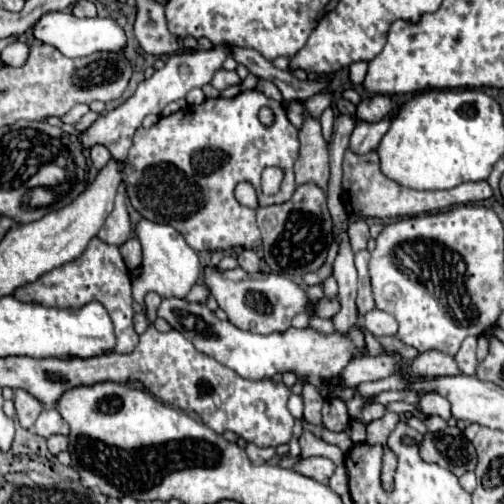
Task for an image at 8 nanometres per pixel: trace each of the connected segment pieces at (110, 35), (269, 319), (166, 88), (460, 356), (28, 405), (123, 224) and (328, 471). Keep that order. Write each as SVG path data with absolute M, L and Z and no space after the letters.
M56 11L56 13L46 13L42 15L34 25L32 25L32 35L46 45L56 47L62 55L66 57L84 57L96 51L122 51L126 45L126 35L124 31L112 21L112 19L78 19L72 13L66 11Z
M208 265L204 267L204 283L232 325L244 331L250 329L258 335L284 333L290 329L292 317L300 311L306 311L306 293L302 287L278 273L246 273L242 267L220 271L214 265Z
M216 45L210 51L196 51L196 53L176 53L170 55L170 59L166 61L166 65L158 71L154 71L154 75L150 79L144 79L136 93L126 99L120 107L98 115L98 119L78 135L78 141L84 149L90 149L94 145L104 145L110 149L112 158L122 161L128 157L130 145L132 145L132 135L134 131L142 125L142 119L148 113L158 113L162 111L168 103L178 101L182 97L186 97L186 93L192 87L202 87L206 83L210 83L210 77L222 67L224 59L228 57L228 45Z
M472 335L466 337L462 347L460 347L460 351L454 357L458 367L460 367L460 371L466 373L466 375L474 375L476 373L476 365L478 365L478 361L476 361L476 339L478 337L472 337Z
M24 389L14 391L14 403L16 403L16 415L18 415L20 425L24 429L32 429L38 415L44 411L44 405L36 397L26 393Z
M122 182L122 193L117 193L114 210L106 219L97 237L110 245L120 246L132 233L130 216L126 204L126 184Z
M302 457L296 461L294 471L302 473L304 477L310 477L318 483L328 483L330 475L334 473L334 463L326 457Z

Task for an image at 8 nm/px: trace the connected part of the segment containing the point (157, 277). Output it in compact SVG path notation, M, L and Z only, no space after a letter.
M140 219L136 223L136 237L142 245L142 275L132 283L134 301L144 303L148 291L156 291L160 297L186 297L202 273L202 265L194 249L190 249L184 237L172 227Z

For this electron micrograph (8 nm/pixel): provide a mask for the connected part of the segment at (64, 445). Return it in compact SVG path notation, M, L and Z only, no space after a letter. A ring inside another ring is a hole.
M52 435L48 439L48 451L52 455L58 455L60 451L66 451L68 449L68 439L64 435Z

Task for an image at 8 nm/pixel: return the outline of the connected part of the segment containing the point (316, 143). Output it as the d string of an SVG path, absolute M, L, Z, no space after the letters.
M306 119L300 127L300 157L296 161L296 185L316 183L320 189L328 189L330 163L328 147L320 133L318 119Z

